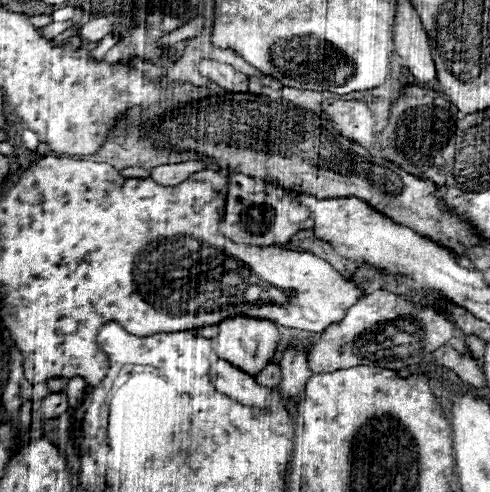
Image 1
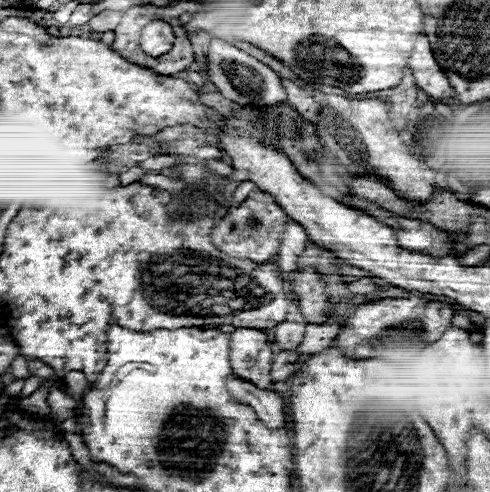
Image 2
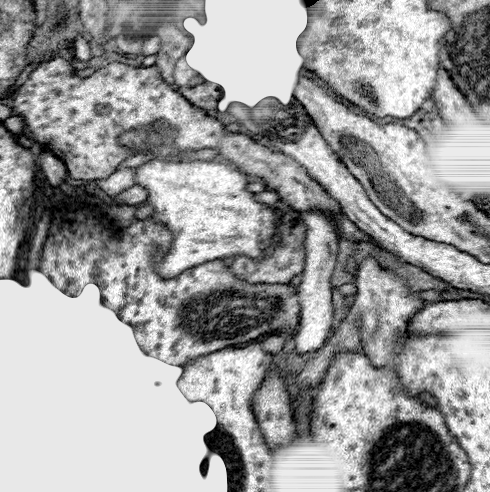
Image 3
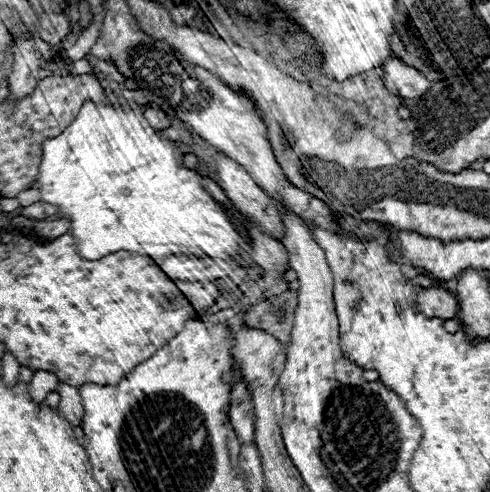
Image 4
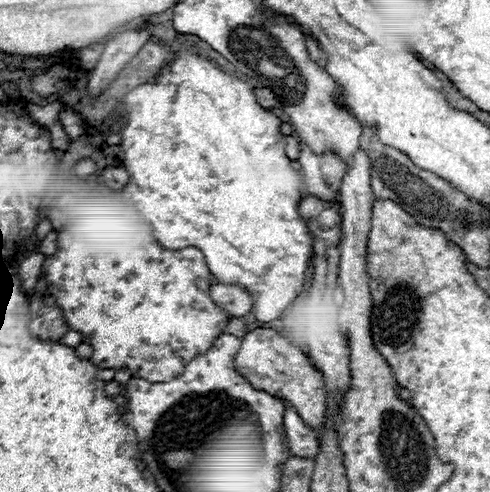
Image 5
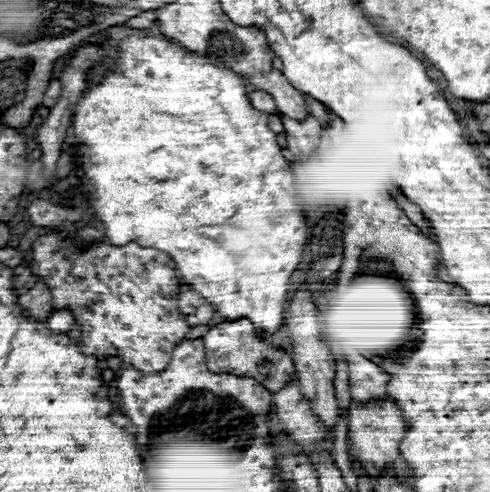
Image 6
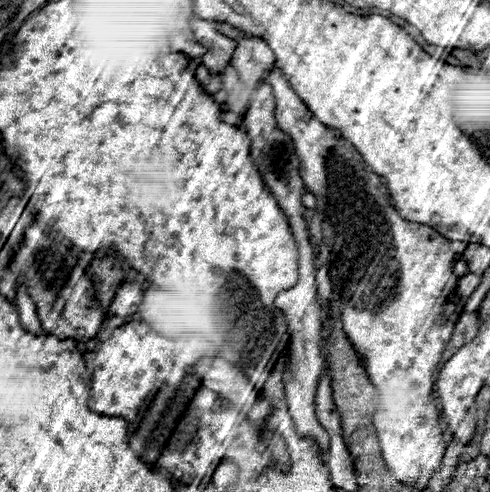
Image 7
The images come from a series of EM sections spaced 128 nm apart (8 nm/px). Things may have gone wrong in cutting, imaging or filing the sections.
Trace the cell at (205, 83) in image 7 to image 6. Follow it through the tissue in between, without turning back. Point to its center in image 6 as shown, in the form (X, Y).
(261, 101)

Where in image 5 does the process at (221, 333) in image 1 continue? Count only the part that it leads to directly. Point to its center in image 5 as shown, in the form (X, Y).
(301, 439)

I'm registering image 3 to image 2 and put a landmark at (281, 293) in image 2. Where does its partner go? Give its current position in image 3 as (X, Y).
(314, 300)

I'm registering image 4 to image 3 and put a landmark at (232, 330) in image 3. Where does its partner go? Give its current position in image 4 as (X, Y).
(191, 304)

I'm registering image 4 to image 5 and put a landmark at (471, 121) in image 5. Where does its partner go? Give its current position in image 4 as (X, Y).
(370, 87)

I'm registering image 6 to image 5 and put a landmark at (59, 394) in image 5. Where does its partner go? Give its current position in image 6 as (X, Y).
(46, 390)

